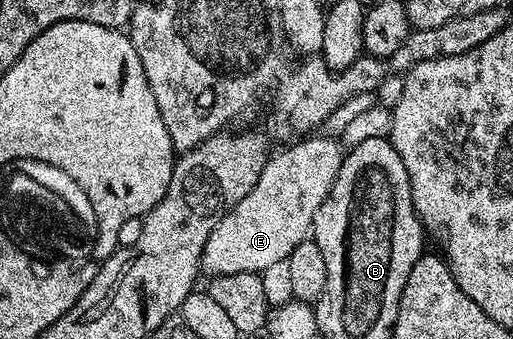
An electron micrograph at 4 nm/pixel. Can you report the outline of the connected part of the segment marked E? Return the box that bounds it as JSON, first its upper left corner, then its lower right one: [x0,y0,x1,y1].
[199,136,345,275]

